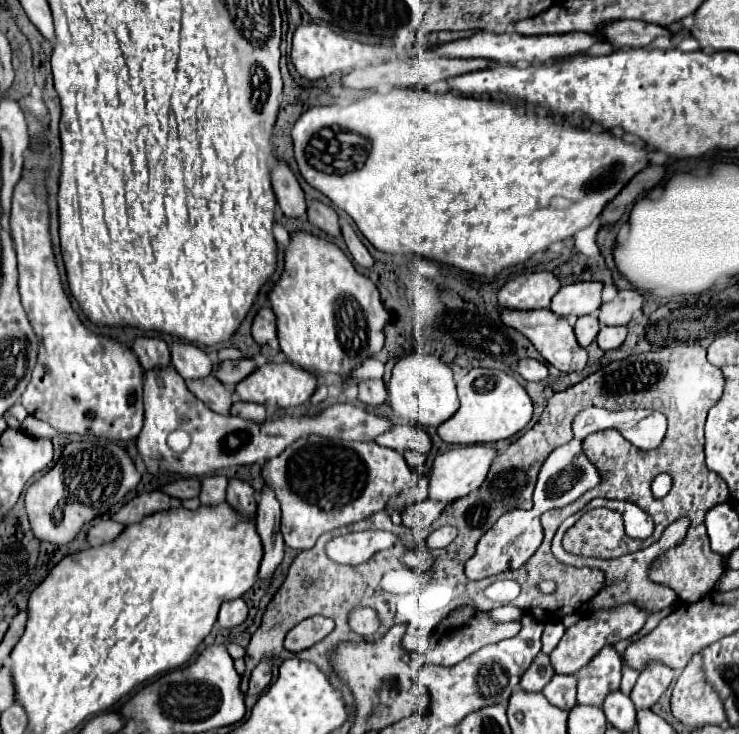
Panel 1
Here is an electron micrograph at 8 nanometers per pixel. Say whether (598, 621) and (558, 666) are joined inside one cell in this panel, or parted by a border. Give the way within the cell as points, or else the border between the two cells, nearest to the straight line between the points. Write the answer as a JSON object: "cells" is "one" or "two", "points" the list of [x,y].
{"cells":"one","points":[[582,659]]}

